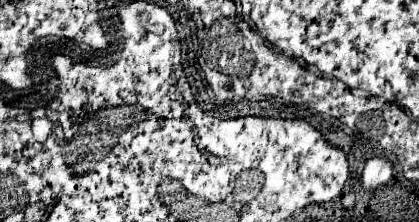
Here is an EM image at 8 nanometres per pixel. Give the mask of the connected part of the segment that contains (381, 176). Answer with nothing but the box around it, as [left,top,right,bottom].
[362,157,393,189]

